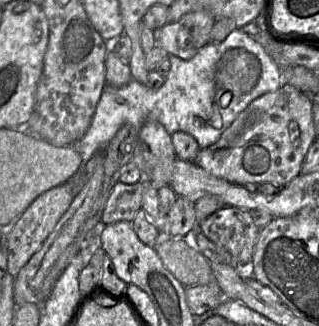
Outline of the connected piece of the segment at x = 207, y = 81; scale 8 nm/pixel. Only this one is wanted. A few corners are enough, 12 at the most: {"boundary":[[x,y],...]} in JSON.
{"boundary":[[233,30],[157,90],[105,85],[73,145],[83,165],[124,124],[161,123],[200,149],[283,86],[254,37]]}

